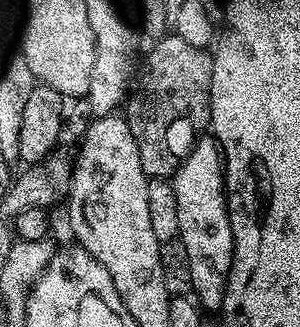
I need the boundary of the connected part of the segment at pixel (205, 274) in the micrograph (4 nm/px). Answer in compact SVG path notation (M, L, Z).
M202 135L174 173L176 211L180 218L177 240L187 252L192 271L193 296L203 310L221 310L226 294L226 280L234 258L234 236L226 210L226 174L222 150L213 136Z

